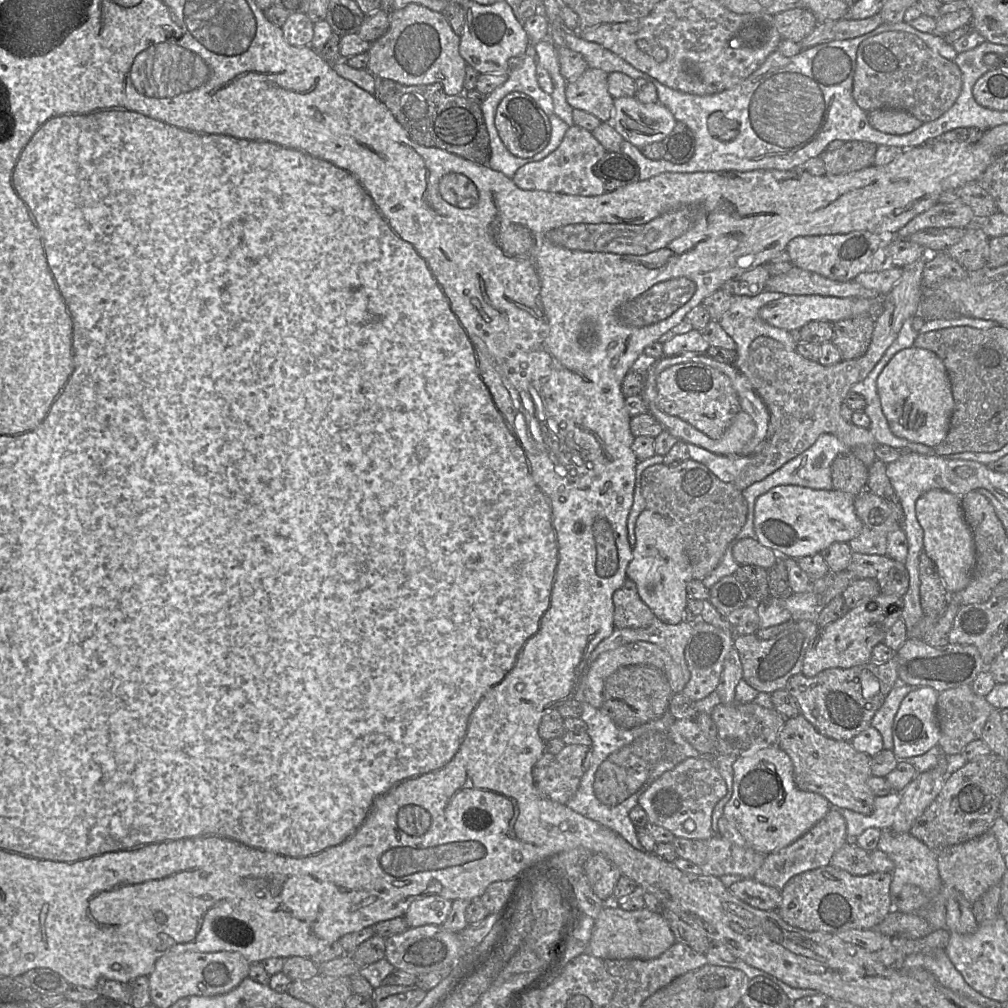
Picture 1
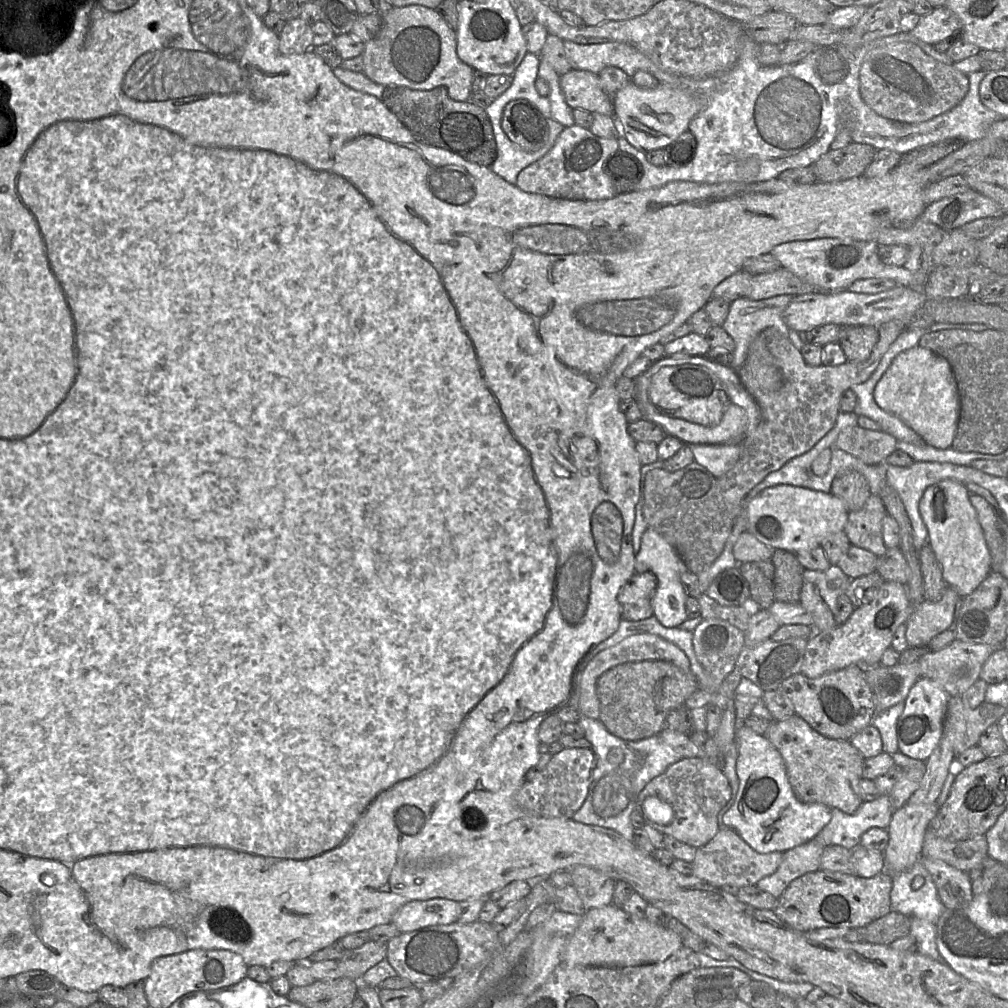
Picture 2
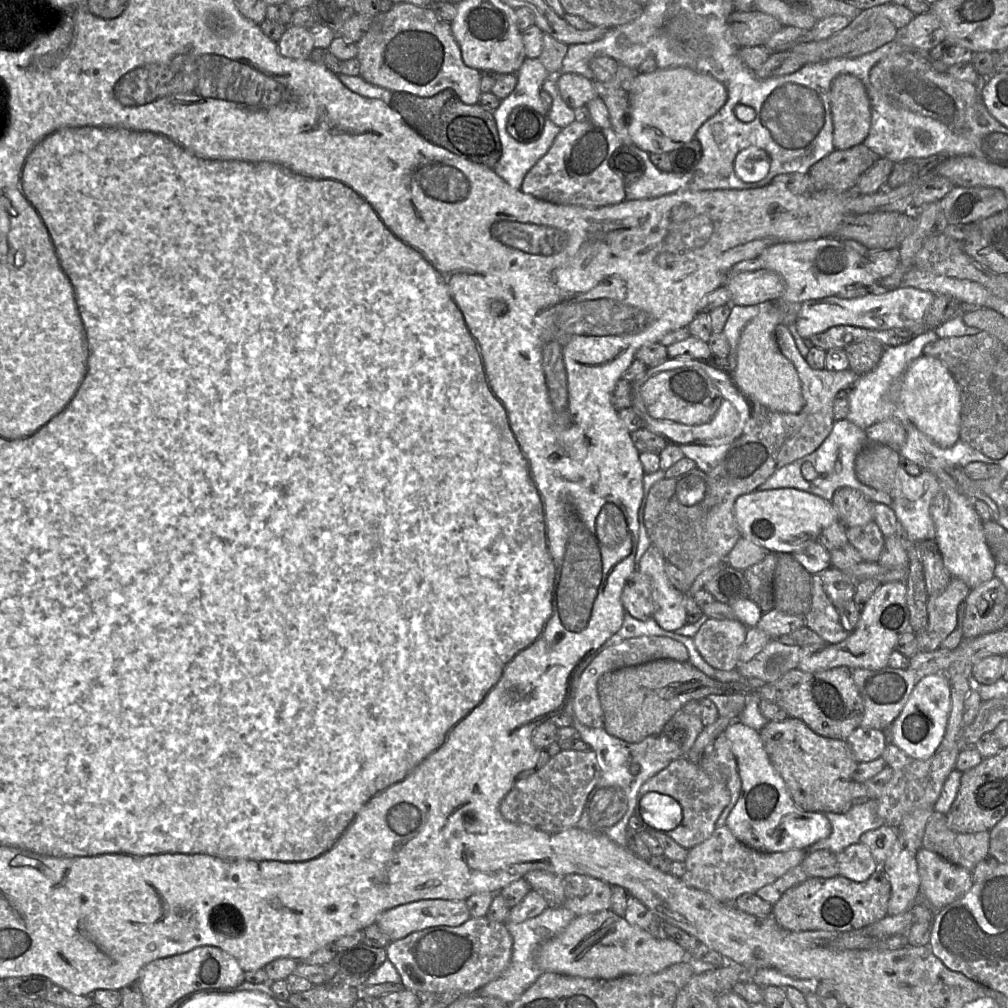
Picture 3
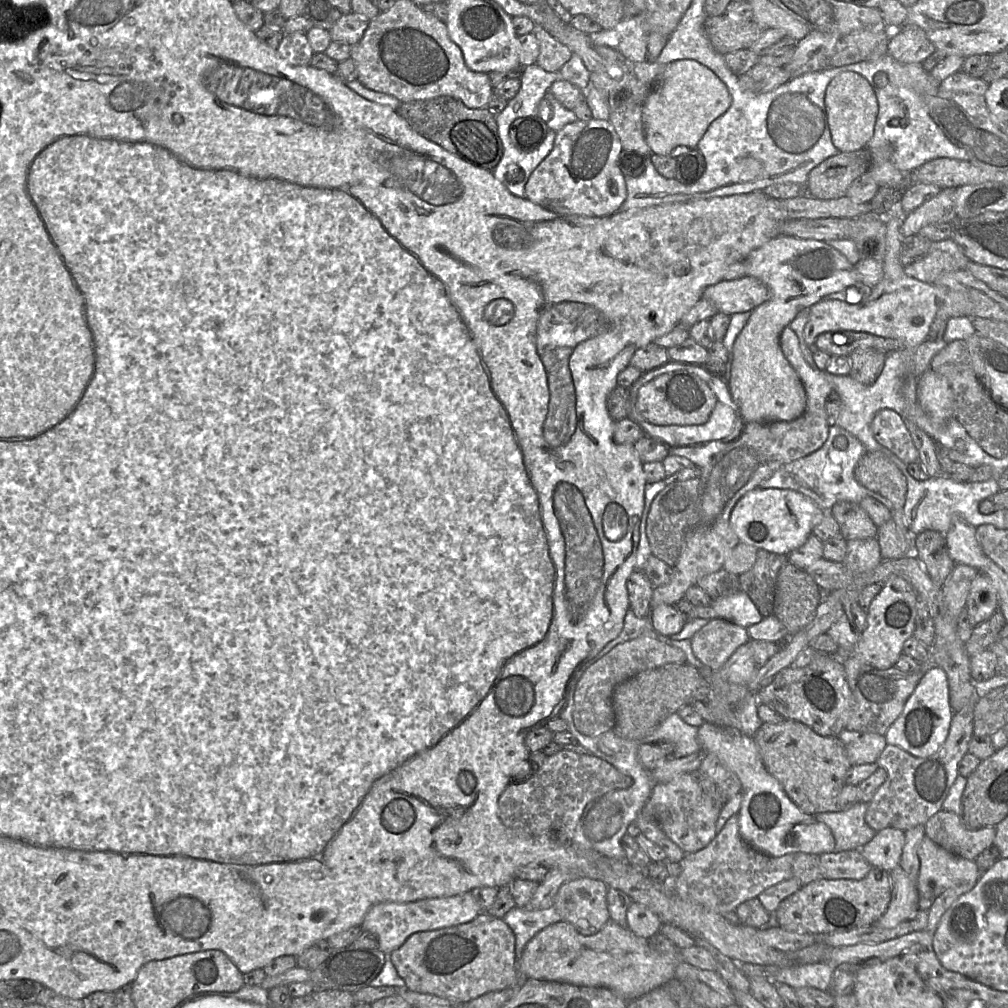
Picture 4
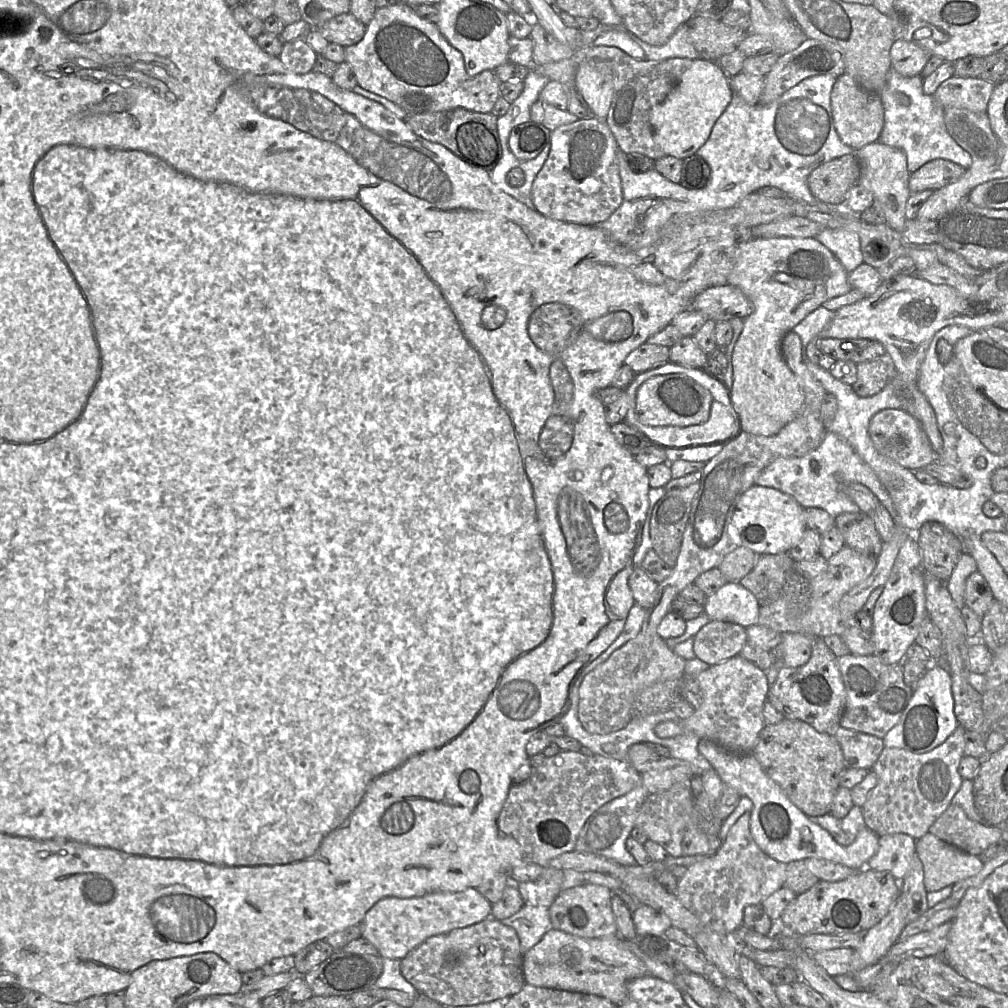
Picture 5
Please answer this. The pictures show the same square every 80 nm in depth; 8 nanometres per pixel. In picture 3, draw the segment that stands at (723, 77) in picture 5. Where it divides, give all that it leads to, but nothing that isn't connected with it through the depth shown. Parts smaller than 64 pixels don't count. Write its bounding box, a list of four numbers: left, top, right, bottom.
[628,67,726,153]

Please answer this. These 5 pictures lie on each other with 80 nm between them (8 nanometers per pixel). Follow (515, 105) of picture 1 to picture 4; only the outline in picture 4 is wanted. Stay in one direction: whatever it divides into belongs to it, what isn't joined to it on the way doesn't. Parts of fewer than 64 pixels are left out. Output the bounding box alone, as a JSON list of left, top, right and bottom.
[509,117,549,151]

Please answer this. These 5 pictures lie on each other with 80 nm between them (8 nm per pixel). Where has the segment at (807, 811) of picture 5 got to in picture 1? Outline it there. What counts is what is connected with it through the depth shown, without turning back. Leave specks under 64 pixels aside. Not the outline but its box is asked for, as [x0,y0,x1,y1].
[778,714,875,815]

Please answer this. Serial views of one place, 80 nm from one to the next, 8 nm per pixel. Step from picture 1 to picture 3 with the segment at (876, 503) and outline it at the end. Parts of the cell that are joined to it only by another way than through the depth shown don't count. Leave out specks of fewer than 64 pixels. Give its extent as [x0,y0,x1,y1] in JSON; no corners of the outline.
[846,520,885,561]

